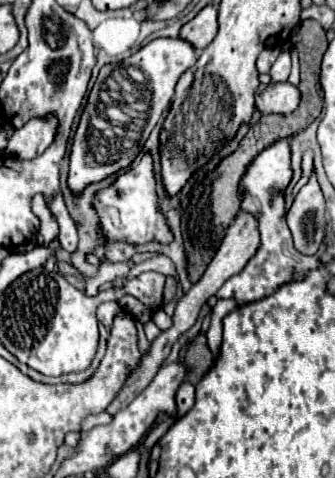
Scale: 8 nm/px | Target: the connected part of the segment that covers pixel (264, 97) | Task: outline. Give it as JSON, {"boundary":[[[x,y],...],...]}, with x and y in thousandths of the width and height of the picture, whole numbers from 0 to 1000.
{"boundary":[[[800,174],[764,195],[764,232],[782,241],[872,236],[890,215],[896,190],[866,174]]]}

